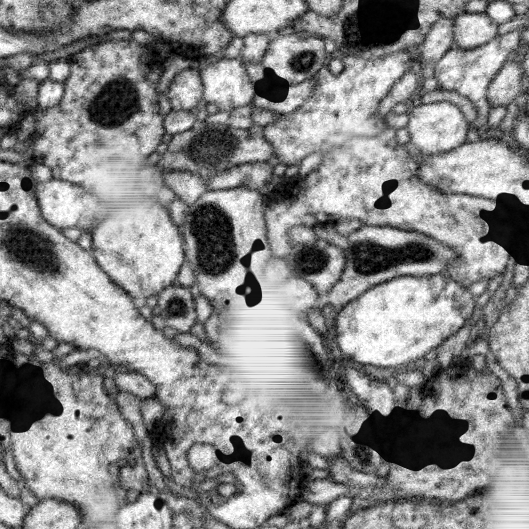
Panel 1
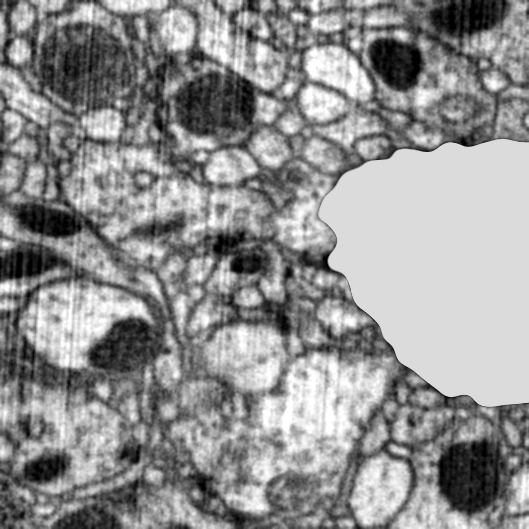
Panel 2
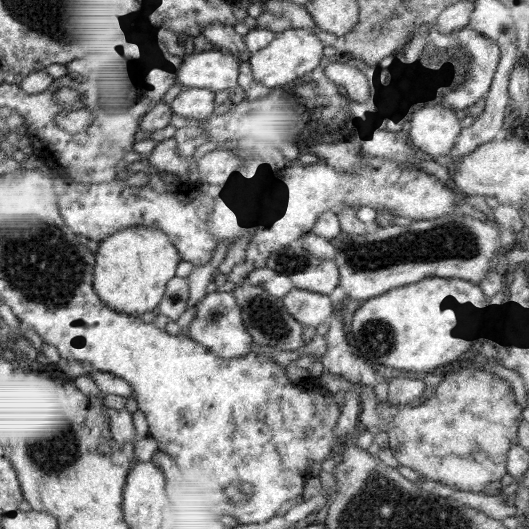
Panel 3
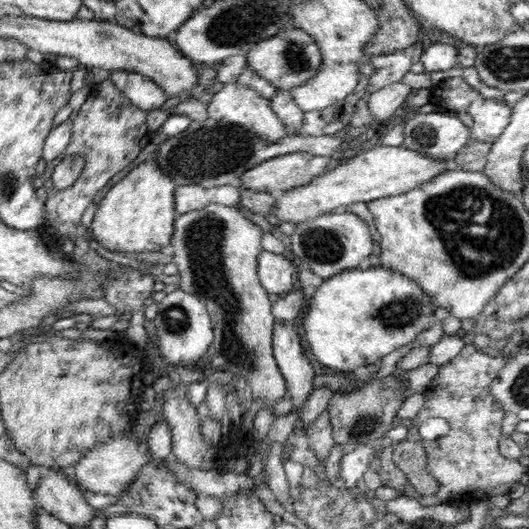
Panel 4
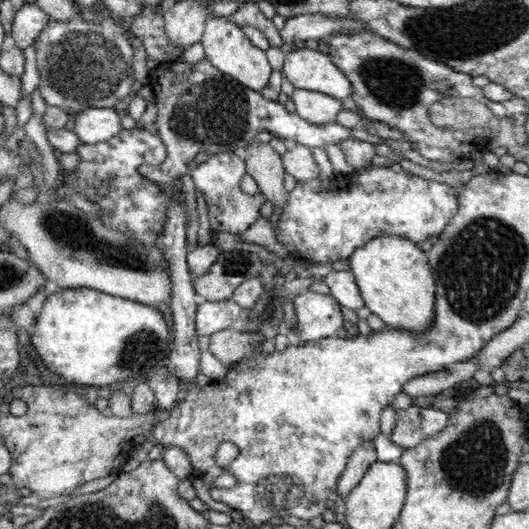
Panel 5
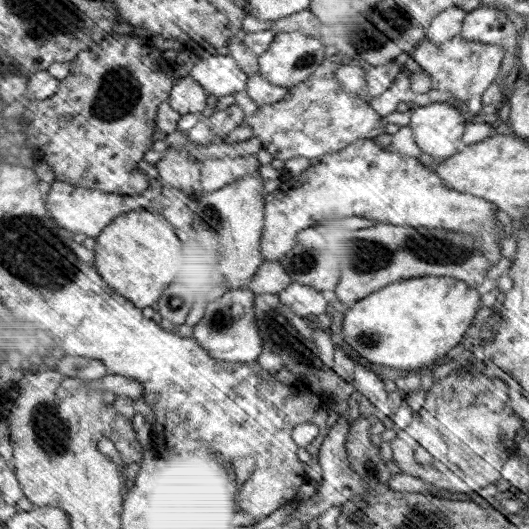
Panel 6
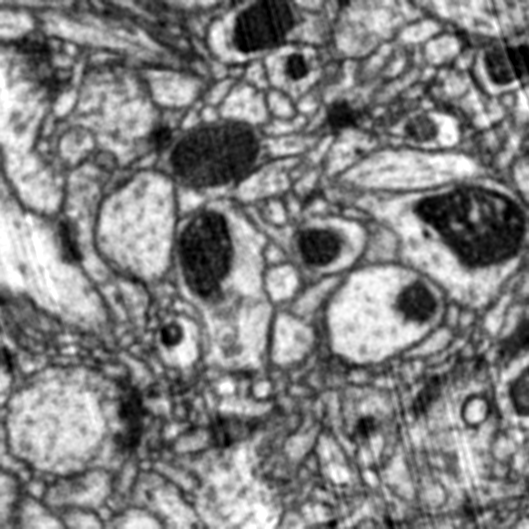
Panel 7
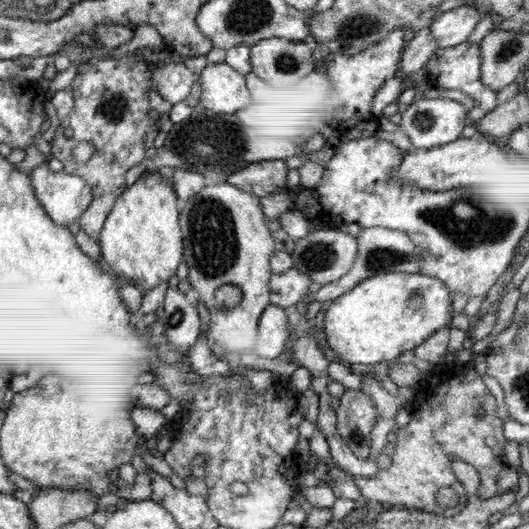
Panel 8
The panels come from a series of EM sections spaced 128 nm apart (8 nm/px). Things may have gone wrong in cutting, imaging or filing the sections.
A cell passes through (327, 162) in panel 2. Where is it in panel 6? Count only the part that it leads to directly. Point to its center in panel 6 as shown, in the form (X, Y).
(216, 174)

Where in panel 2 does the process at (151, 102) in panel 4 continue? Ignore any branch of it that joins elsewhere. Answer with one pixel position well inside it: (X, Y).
(318, 106)

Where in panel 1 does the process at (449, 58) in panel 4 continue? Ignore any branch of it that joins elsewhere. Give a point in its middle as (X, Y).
(471, 30)

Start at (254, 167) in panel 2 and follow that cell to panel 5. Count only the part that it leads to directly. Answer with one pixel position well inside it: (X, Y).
(229, 209)

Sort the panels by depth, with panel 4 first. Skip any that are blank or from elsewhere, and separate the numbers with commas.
4, 7, 8, 1, 6, 3, 5, 2

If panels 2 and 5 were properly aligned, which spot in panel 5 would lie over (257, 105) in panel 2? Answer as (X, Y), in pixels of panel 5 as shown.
(249, 107)

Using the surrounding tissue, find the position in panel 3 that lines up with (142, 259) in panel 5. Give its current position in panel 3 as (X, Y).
(384, 255)

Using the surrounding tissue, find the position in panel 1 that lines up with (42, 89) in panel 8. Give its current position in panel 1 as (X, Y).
(36, 89)

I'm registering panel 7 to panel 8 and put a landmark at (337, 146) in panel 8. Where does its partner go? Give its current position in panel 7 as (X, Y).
(330, 139)

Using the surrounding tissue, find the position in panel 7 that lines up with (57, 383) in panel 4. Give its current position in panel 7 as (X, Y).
(61, 398)

